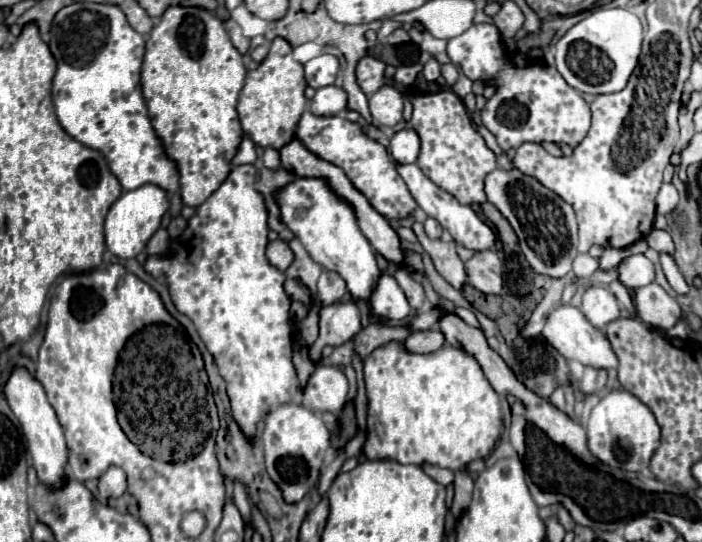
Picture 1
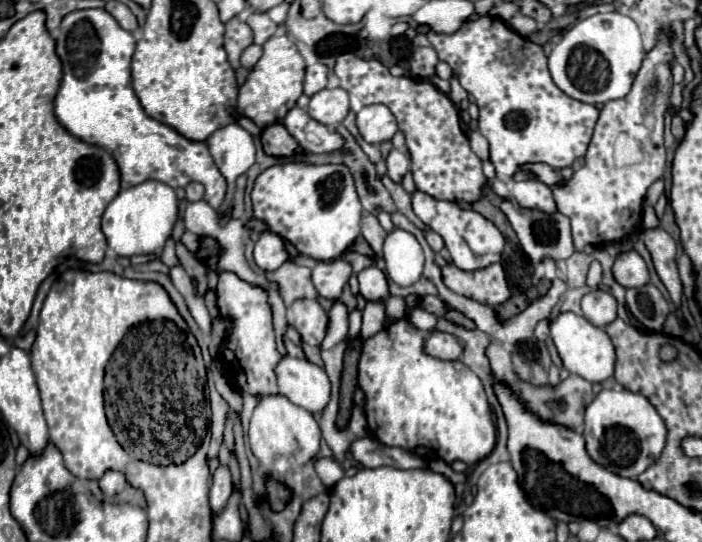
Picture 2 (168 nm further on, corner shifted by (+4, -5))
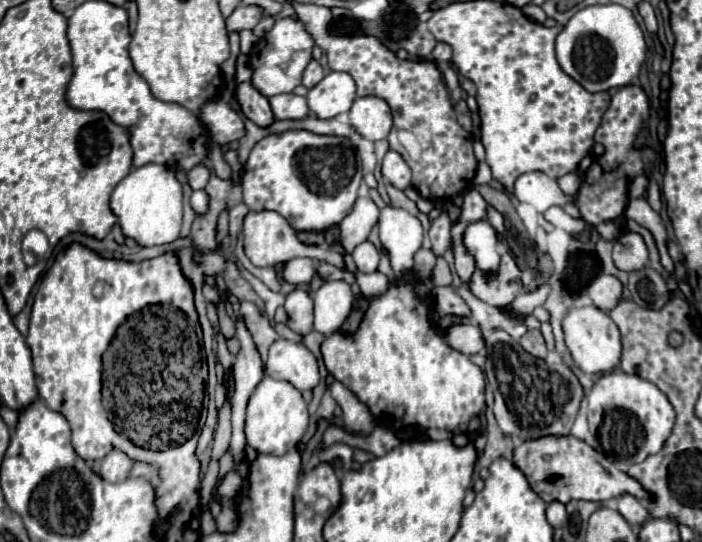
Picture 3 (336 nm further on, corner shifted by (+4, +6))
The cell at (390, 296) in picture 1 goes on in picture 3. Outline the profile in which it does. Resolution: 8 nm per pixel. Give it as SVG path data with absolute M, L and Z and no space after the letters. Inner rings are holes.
M363 241L359 243L355 249L353 249L353 261L357 265L359 271L363 273L373 273L377 271L377 265L379 265L379 251L377 247L371 243L371 241Z

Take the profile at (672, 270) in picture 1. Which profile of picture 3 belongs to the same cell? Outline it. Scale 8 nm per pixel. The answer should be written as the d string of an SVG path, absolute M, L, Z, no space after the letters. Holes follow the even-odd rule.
M639 197L639 199L629 199L629 203L627 203L623 215L629 217L629 219L633 219L633 221L637 221L637 223L643 225L643 227L647 227L647 229L653 233L660 253L661 264L668 272L673 273L675 263L671 261L671 257L669 253L667 253L668 235L665 233L665 227L663 227L663 221L661 221L659 213L655 213L655 211L649 207L649 203L647 203L643 197Z

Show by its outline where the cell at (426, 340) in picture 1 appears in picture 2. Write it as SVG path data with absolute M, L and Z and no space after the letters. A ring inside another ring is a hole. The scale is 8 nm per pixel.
M433 330L425 340L425 352L439 360L455 360L461 354L461 346L457 344L455 336Z

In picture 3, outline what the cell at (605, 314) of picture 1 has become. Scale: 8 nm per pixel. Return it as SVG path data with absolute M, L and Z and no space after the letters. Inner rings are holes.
M599 275L591 285L589 285L589 297L593 299L595 307L599 307L601 311L611 311L623 293L623 285L617 277L613 275Z

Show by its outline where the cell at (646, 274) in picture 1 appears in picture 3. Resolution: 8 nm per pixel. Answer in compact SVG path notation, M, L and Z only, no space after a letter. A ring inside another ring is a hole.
M623 233L613 243L613 261L623 271L637 271L647 265L647 247L639 233Z

